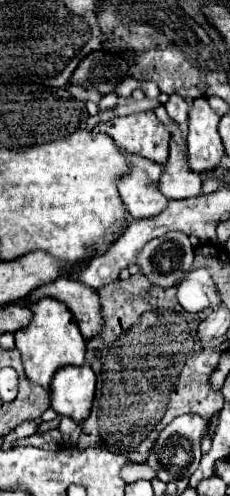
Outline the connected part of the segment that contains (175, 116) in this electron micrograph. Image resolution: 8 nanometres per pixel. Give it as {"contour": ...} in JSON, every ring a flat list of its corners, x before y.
{"contour":[[171,95,165,103,165,109,173,121,179,123,181,129,187,129,187,115,189,115,189,103,181,95]]}

